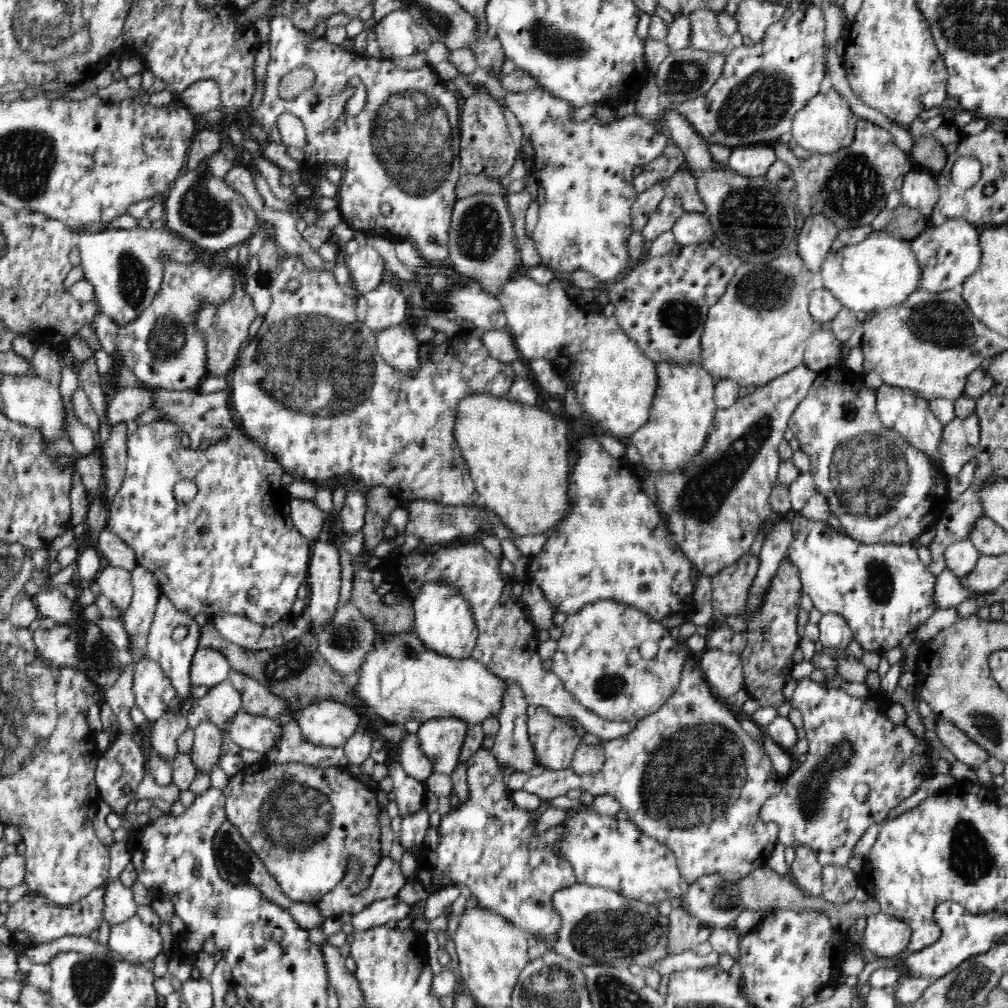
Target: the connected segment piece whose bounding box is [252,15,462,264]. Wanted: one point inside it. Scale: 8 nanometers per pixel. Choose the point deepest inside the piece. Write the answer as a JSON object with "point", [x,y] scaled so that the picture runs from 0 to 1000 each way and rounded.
{"point":[399,148]}

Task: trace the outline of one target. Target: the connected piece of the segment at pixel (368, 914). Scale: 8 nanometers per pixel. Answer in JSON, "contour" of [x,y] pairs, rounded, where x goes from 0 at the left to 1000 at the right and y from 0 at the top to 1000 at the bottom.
{"contour":[[[395,890],[373,893],[365,898],[360,904],[349,908],[350,921],[362,923],[379,918],[389,918],[392,915],[406,909],[408,901]]]}

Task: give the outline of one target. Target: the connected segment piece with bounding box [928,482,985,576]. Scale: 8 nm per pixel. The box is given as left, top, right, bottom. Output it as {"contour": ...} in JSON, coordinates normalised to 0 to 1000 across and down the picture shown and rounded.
{"contour":[[[965,478],[957,489],[947,496],[942,496],[932,511],[929,532],[921,542],[924,548],[923,567],[929,571],[938,563],[937,548],[946,538],[958,536],[964,528],[964,522],[970,514],[977,512],[976,503],[972,502],[972,495],[968,494],[973,480]]]}

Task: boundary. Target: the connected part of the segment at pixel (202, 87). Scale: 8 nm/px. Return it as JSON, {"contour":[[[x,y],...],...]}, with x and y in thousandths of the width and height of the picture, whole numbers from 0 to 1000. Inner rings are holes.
{"contour":[[[210,78],[196,79],[181,88],[175,96],[188,112],[199,115],[218,103],[218,86]]]}

